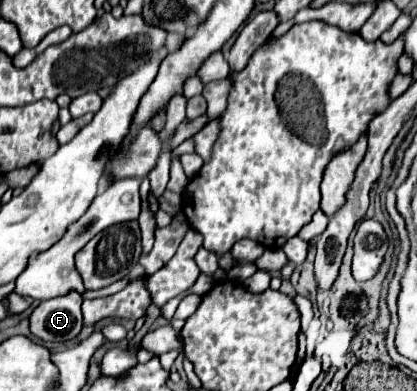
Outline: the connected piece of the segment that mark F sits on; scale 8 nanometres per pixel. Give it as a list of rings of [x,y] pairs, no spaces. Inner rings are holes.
[[[69,291],[63,297],[41,301],[29,319],[31,333],[51,343],[67,343],[75,339],[83,327],[81,301],[83,297],[77,291]]]

